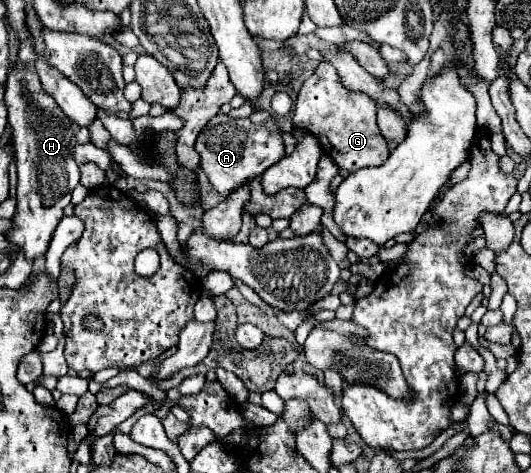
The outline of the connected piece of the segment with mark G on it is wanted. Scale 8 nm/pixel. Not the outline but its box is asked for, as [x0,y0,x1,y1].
[294,62,388,174]

